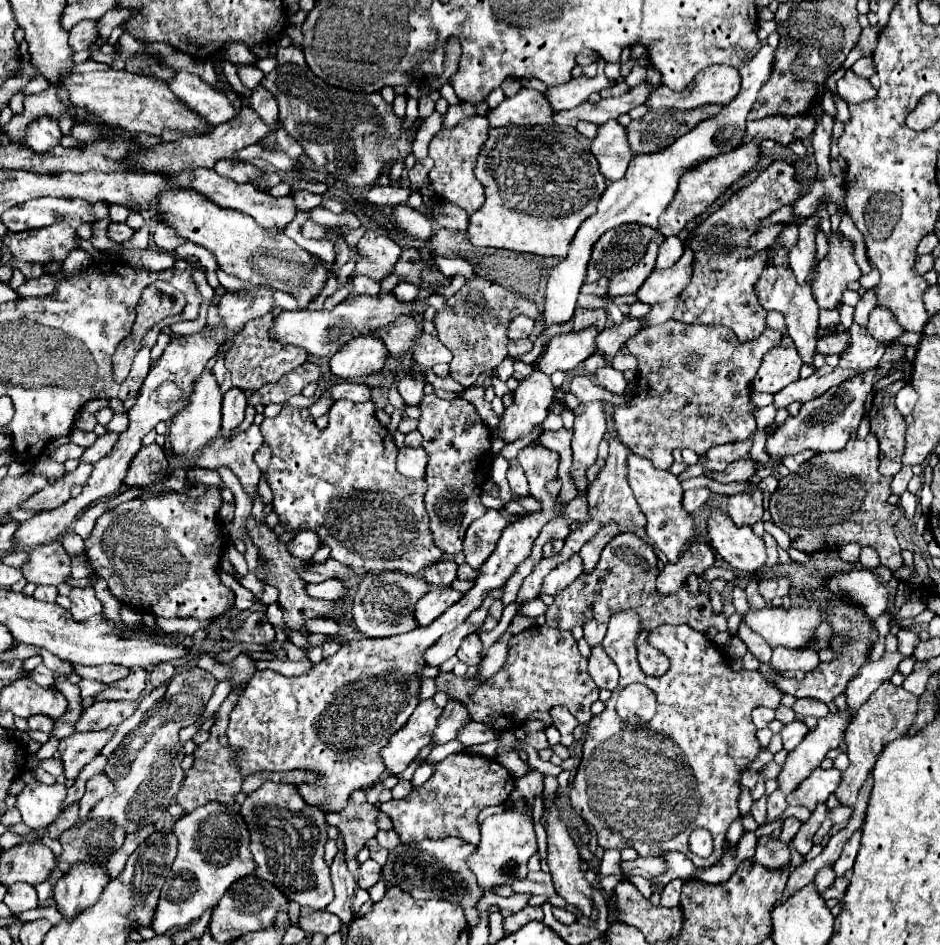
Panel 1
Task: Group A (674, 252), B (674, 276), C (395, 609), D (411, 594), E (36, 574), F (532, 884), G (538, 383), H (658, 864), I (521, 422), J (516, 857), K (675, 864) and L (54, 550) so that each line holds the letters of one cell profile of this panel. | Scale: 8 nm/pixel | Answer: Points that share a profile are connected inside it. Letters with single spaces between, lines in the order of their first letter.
A
B
C D
E L
F
G I
H
J
K

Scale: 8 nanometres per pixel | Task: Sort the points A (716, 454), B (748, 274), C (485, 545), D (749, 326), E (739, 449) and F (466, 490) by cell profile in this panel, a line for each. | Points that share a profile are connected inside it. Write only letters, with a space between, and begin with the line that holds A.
A E
B D
C
F

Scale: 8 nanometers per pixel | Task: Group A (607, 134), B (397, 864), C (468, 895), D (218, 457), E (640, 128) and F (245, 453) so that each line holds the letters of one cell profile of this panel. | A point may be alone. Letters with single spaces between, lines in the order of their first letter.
A
B C
D F
E

